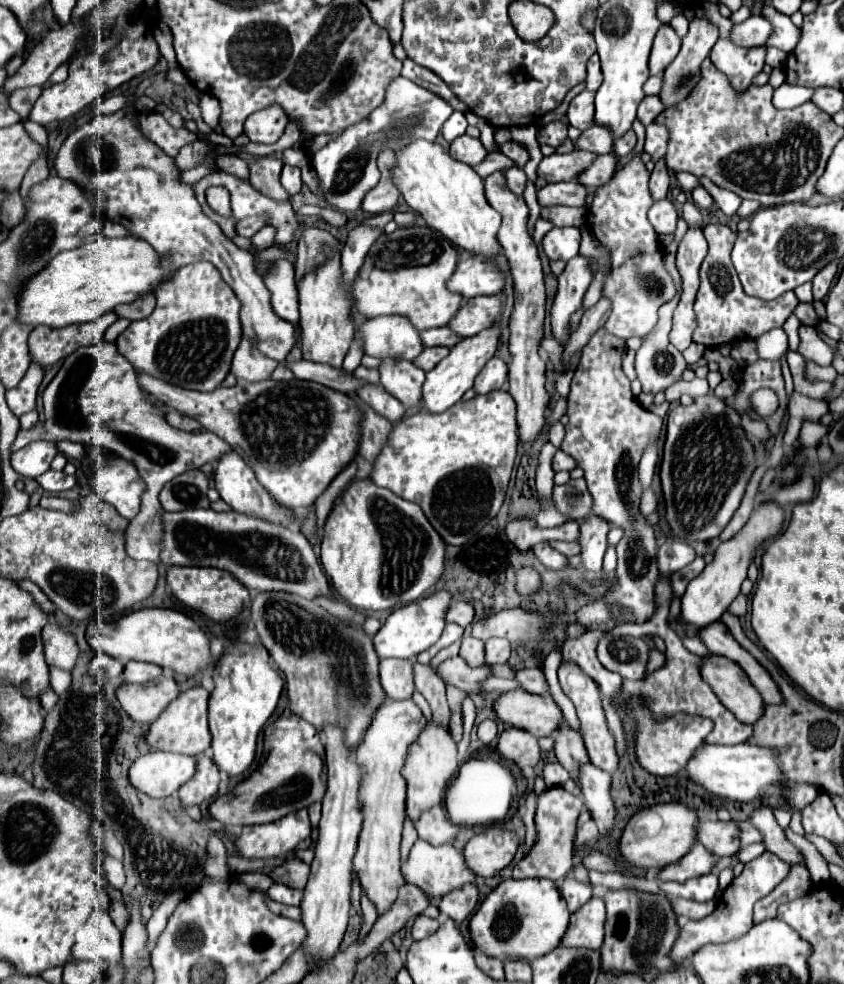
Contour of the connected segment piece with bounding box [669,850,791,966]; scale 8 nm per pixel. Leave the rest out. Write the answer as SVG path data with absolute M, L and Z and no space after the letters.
M763 852L759 858L751 860L745 864L743 872L727 886L723 898L719 900L717 908L713 914L709 914L707 918L703 920L689 920L683 930L681 930L681 936L677 938L671 954L669 954L669 960L671 960L671 966L675 966L677 962L683 962L685 958L689 958L699 946L703 944L711 944L711 942L729 942L731 938L737 938L741 934L745 934L749 928L751 928L751 920L753 920L753 904L757 900L761 900L763 896L767 896L771 890L775 890L789 874L789 866L777 858L775 854L771 852Z

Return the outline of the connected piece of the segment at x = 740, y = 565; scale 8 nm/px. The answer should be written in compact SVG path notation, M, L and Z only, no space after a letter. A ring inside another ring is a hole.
M757 504L749 522L745 528L731 540L723 542L717 552L715 560L705 566L705 570L687 586L683 598L681 598L681 622L693 628L705 628L721 618L721 614L729 608L729 604L735 600L735 596L741 590L741 582L747 578L747 568L753 558L753 552L759 542L779 532L783 522L783 510L775 504Z

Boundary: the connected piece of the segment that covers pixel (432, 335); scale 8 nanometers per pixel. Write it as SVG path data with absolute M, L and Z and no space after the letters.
M443 326L443 328L429 328L429 330L423 330L421 332L421 338L423 338L423 344L425 346L455 346L457 342L461 342L463 338L459 334L455 334L451 328Z

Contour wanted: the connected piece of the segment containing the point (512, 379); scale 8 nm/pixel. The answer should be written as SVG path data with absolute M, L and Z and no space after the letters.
M495 172L485 180L485 198L503 216L497 240L503 246L515 282L515 310L509 322L511 330L509 350L513 356L513 362L509 366L509 386L511 386L509 394L517 404L519 438L523 442L531 442L541 434L545 426L545 408L549 402L549 392L545 390L545 362L539 358L537 352L539 342L543 338L543 320L545 320L545 286L543 286L541 260L537 256L537 246L527 228L529 208L521 196L511 194L507 186L503 186L503 172Z

